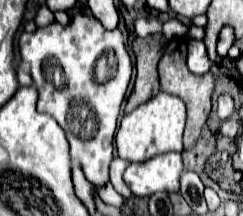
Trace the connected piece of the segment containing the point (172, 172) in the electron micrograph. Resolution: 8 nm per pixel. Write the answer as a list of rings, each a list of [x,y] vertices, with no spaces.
[[[178,152],[160,154],[152,160],[130,164],[124,180],[136,196],[152,196],[160,190],[176,192],[182,172],[182,158]]]

